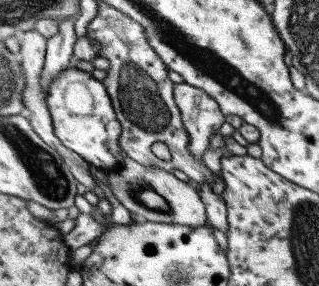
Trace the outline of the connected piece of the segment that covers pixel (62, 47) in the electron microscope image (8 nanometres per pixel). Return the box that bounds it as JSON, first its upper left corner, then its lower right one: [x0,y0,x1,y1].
[40,17,76,93]

